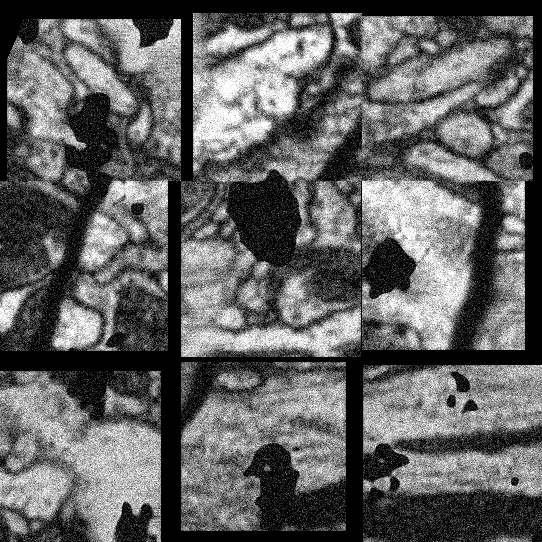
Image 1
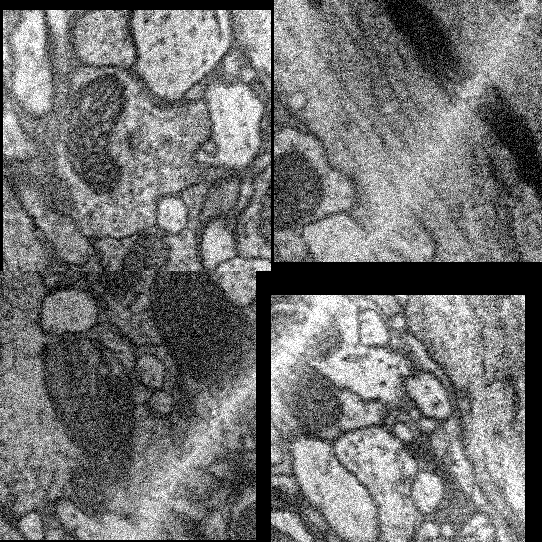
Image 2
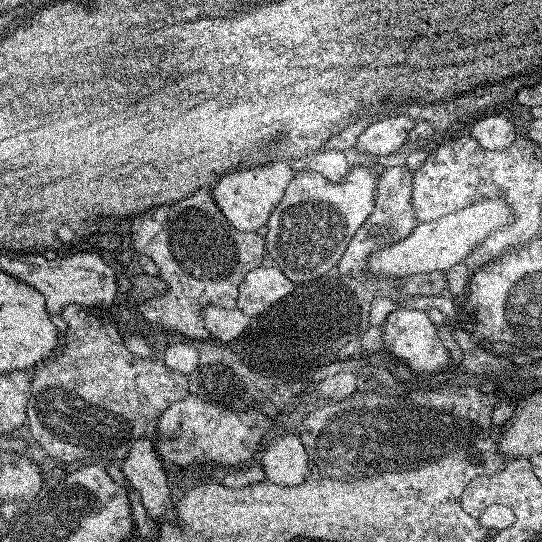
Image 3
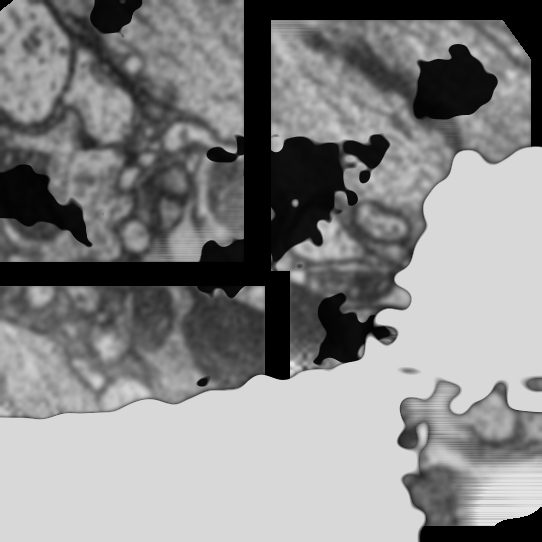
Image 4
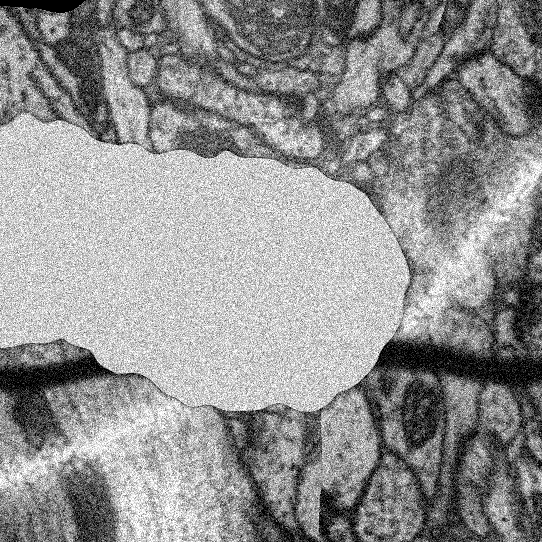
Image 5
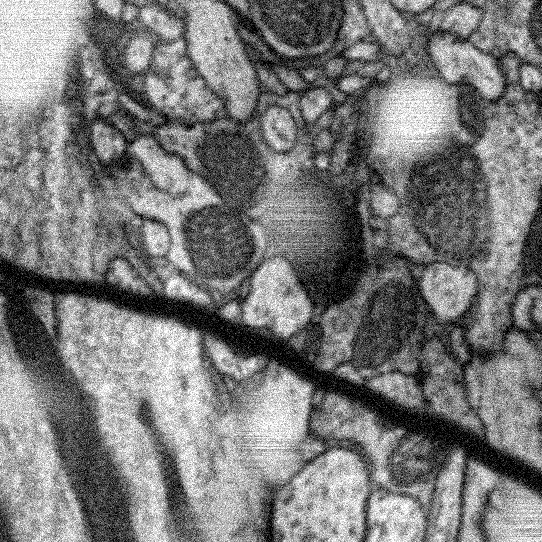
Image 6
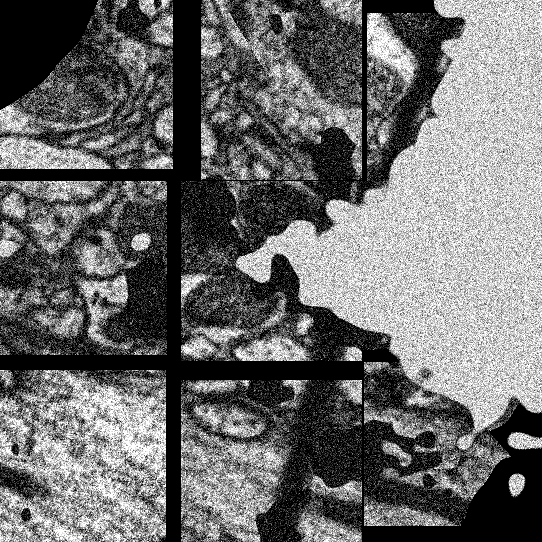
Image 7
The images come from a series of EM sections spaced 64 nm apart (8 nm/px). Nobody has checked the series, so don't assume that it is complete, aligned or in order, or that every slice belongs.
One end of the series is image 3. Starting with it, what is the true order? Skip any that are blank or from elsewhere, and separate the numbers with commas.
3, 4, 2, 6, 7, 1, 5

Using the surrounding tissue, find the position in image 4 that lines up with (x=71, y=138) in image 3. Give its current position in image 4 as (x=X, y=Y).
(x=217, y=19)

